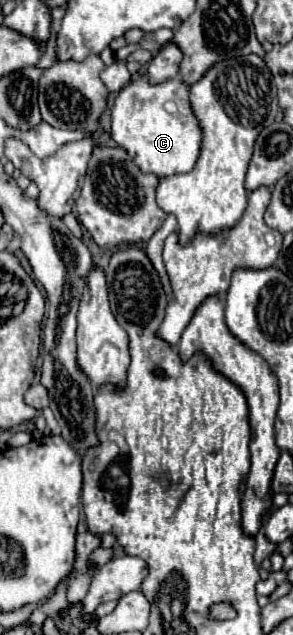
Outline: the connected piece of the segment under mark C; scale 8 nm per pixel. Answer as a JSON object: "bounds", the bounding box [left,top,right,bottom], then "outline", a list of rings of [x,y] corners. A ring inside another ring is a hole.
{"bounds":[112,74,202,178],"outline":[[[146,74],[130,80],[130,84],[120,90],[112,108],[112,140],[128,152],[142,174],[166,178],[190,172],[200,154],[202,128],[192,112],[186,84],[182,84],[180,78],[150,84]]]}

